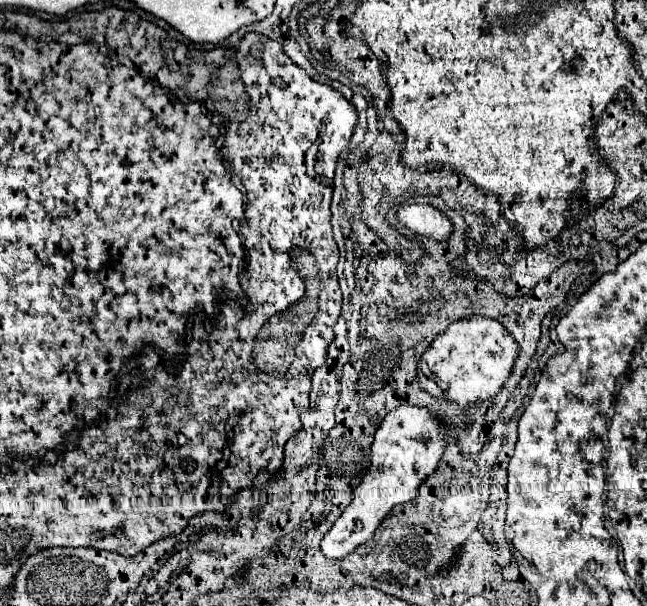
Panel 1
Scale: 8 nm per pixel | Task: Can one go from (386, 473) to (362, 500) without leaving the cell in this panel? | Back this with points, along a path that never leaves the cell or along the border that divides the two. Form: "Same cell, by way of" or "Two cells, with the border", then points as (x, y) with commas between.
Same cell, by way of (372, 485)

